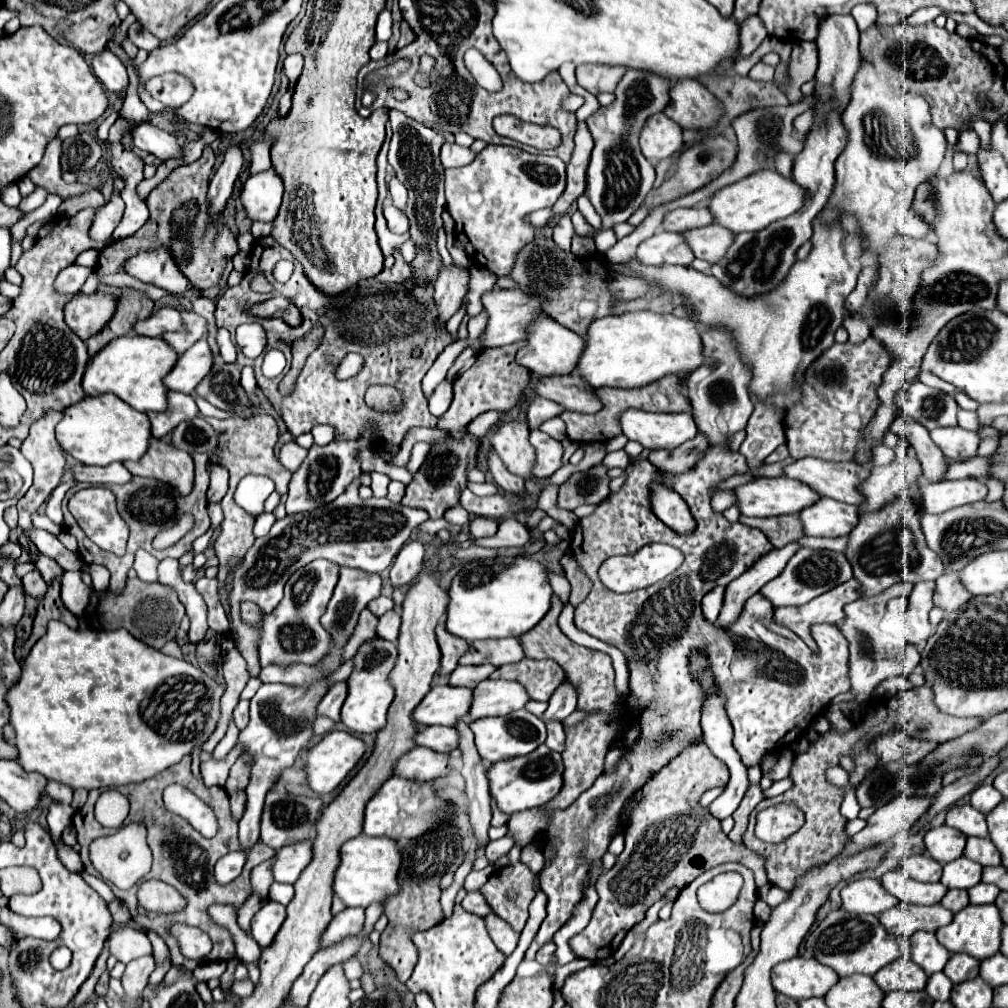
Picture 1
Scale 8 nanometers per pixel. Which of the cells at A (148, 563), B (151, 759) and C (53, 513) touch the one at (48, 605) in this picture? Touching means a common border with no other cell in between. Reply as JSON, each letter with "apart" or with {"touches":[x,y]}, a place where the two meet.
{"A":"apart","B":{"touches":[46,632]},"C":"apart"}

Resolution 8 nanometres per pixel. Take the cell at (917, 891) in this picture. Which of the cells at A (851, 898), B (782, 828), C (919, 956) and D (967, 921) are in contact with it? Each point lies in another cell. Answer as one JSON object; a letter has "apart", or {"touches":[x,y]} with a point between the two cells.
{"A":{"touches":[887,890]},"B":"apart","C":"apart","D":"apart"}

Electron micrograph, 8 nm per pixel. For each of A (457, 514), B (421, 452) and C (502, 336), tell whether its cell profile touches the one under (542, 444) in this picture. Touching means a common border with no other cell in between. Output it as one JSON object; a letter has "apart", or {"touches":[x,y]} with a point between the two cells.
{"A":"apart","B":"apart","C":"apart"}

